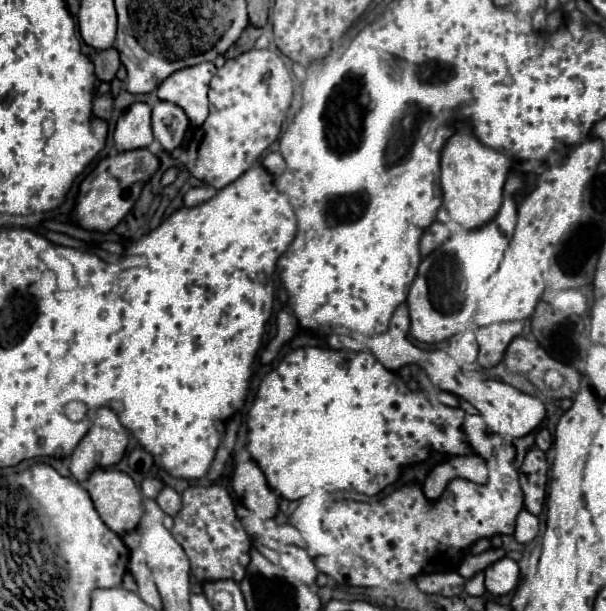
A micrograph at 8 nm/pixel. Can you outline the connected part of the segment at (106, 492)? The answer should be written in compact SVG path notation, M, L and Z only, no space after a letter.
M97 468L91 472L91 476L83 482L87 492L91 494L91 500L95 504L95 510L99 512L101 520L119 536L125 532L137 528L141 516L143 516L143 500L139 486L133 482L133 478L121 470L109 470L109 468Z

